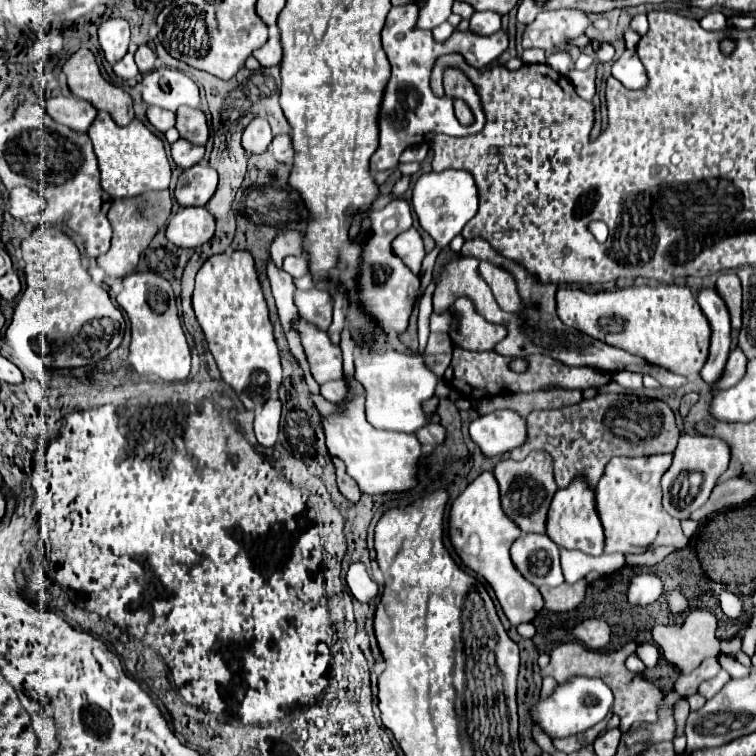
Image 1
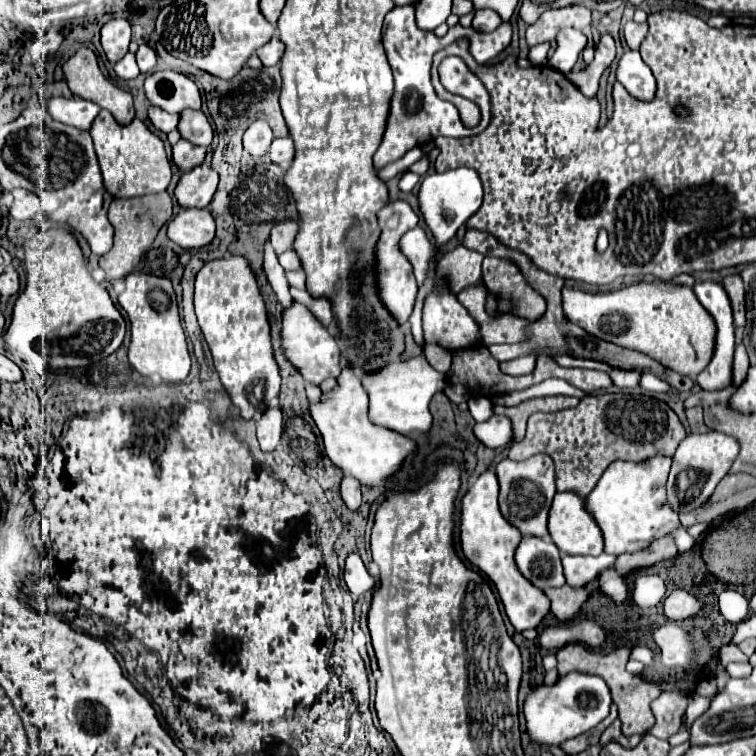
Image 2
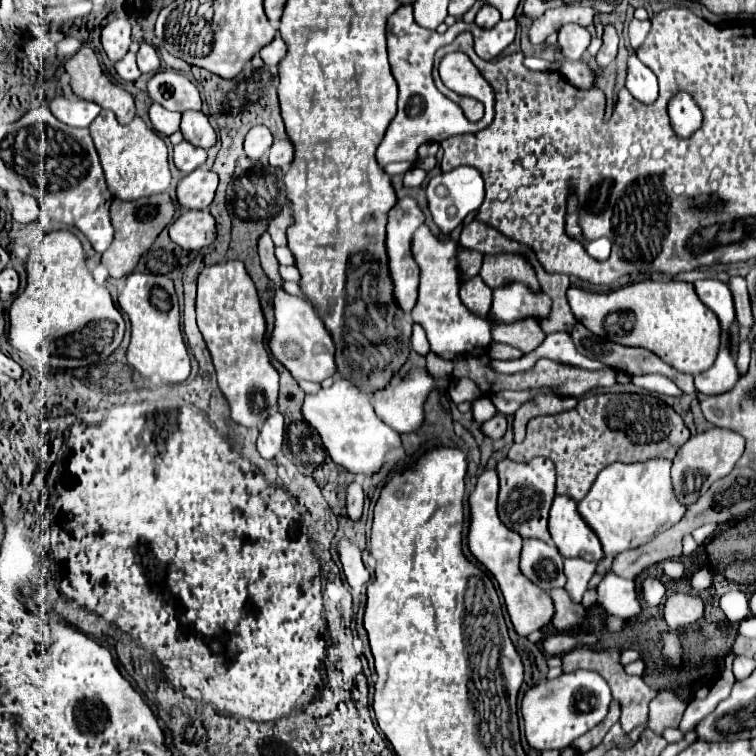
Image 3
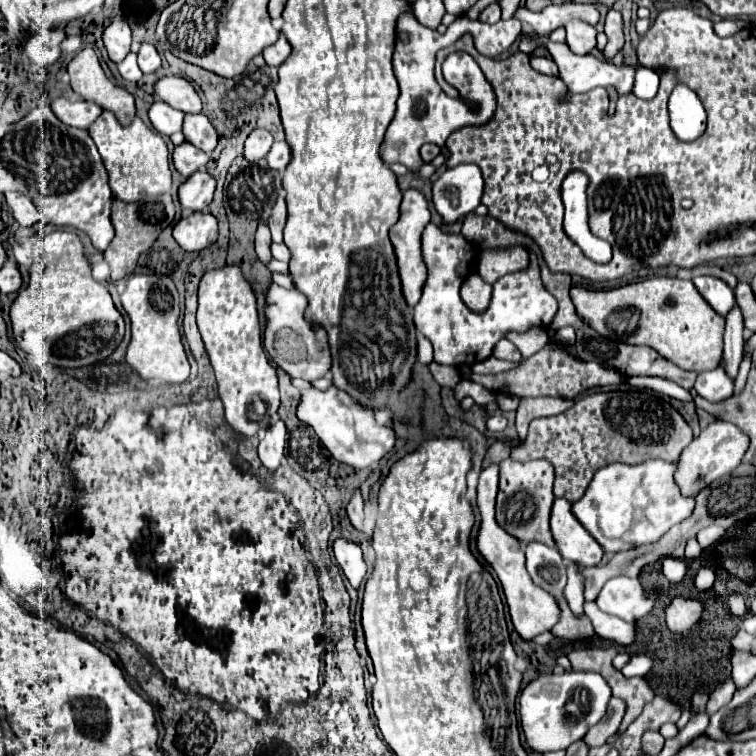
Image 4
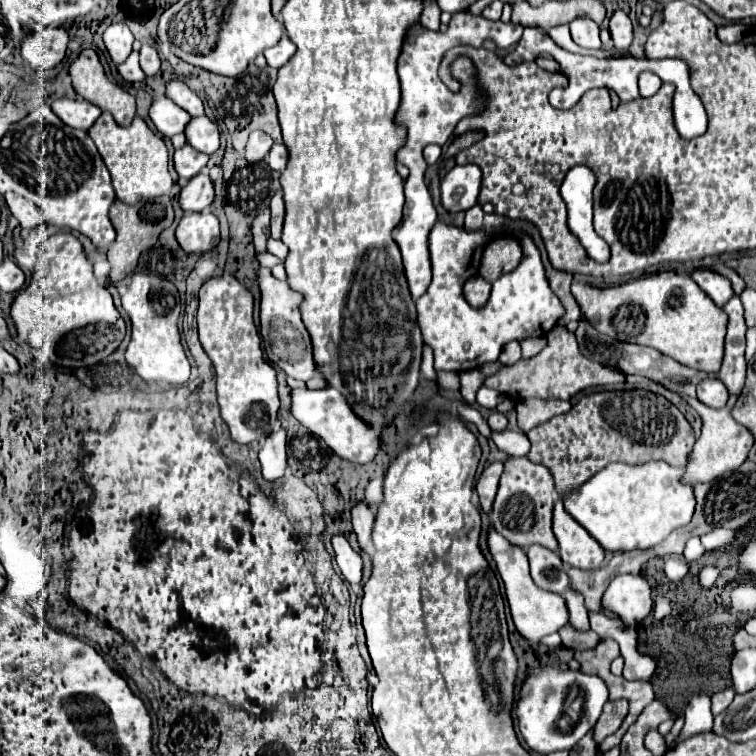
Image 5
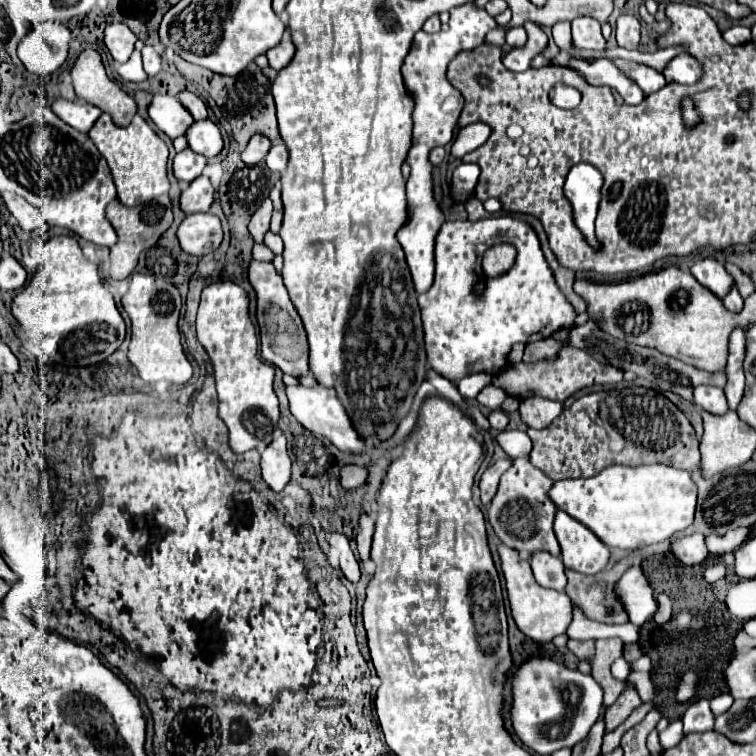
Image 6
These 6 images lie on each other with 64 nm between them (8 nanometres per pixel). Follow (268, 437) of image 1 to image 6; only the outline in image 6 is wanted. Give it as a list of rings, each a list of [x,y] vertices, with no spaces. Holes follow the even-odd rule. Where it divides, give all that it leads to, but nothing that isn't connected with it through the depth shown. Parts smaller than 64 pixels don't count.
[[[278,430],[278,436],[262,452],[262,478],[274,490],[282,492],[292,476],[292,460],[286,450],[286,438]]]

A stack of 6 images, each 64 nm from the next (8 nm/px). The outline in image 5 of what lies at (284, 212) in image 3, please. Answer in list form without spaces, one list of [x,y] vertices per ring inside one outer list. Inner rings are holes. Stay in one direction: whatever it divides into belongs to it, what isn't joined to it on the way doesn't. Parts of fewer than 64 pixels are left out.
[[[280,190],[272,196],[270,208],[272,208],[272,226],[270,226],[272,228],[272,238],[280,238],[282,222],[284,222],[284,200],[282,200],[282,192]]]

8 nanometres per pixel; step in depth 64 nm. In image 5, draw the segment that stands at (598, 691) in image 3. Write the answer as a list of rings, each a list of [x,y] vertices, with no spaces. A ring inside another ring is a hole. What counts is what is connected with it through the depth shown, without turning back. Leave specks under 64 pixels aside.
[[[550,664],[532,668],[522,682],[516,702],[520,734],[528,748],[538,754],[570,750],[588,730],[594,728],[606,700],[608,690],[598,676],[588,676],[580,670],[560,670]]]

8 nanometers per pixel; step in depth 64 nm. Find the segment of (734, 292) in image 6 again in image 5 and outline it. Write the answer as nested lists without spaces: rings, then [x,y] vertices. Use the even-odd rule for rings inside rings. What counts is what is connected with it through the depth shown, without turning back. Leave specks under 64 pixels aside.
[[[734,294],[734,298],[730,298],[724,304],[724,310],[730,316],[730,322],[728,322],[728,334],[726,334],[724,362],[718,376],[726,384],[730,396],[738,396],[742,392],[744,378],[746,378],[746,358],[744,358],[746,324],[744,324],[744,308],[742,308],[740,296]]]

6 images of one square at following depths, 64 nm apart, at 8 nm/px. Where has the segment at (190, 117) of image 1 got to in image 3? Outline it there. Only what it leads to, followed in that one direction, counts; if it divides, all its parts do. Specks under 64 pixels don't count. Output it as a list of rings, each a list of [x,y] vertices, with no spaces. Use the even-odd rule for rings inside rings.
[[[184,112],[180,130],[184,134],[184,140],[188,140],[194,146],[200,146],[204,150],[212,148],[216,144],[216,132],[208,122],[208,116],[204,112]]]

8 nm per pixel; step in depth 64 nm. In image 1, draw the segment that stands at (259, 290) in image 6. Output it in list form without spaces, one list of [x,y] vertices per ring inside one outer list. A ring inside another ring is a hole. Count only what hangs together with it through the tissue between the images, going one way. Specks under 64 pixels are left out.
[[[296,318],[294,330],[300,336],[310,374],[318,384],[342,378],[342,352],[332,344],[328,334],[304,318]]]

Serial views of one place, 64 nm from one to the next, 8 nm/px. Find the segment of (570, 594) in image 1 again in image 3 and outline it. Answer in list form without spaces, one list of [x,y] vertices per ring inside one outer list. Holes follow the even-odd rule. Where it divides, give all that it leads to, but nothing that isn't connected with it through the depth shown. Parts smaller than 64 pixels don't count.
[[[564,588],[558,590],[550,590],[550,596],[554,600],[554,630],[556,632],[572,632],[576,628],[580,628],[580,624],[586,620],[586,610],[582,608],[582,604],[574,604],[568,596],[568,592]]]

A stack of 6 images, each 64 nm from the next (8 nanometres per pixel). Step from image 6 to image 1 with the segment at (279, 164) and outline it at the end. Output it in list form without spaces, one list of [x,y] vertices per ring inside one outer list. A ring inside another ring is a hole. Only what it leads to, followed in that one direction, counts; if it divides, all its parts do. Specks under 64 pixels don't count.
[[[280,134],[280,136],[274,136],[272,144],[270,144],[270,152],[272,156],[282,162],[282,164],[292,164],[292,156],[294,156],[294,150],[292,150],[292,140],[288,134]]]

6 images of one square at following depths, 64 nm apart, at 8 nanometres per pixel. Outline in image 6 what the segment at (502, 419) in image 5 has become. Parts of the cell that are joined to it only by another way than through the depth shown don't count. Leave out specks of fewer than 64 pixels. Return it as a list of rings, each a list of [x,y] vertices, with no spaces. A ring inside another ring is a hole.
[[[494,410],[494,412],[490,412],[488,420],[490,420],[492,430],[506,430],[506,426],[508,426],[508,416],[506,416],[502,410]]]

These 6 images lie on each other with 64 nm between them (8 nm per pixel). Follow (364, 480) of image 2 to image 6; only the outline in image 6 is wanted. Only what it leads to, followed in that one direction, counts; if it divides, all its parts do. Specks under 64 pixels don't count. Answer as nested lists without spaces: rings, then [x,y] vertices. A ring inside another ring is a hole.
[[[302,384],[286,386],[286,396],[290,400],[290,412],[292,416],[310,432],[326,436],[336,448],[344,452],[356,452],[364,446],[362,440],[358,440],[358,434],[354,434],[354,428],[350,426],[350,418],[346,418],[344,406],[338,402],[338,396],[334,394],[334,388],[326,386],[312,386],[306,388]]]

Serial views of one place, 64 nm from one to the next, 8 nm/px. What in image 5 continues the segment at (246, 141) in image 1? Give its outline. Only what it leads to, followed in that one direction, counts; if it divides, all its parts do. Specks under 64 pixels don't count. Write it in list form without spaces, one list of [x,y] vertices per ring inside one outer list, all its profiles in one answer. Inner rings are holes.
[[[256,130],[256,132],[250,134],[250,140],[248,140],[246,150],[244,150],[244,158],[246,158],[248,162],[252,162],[252,164],[264,160],[264,156],[270,152],[272,144],[274,144],[274,142],[272,142],[272,138],[270,138],[268,134]]]

